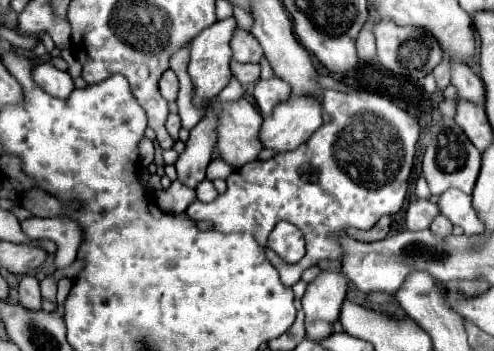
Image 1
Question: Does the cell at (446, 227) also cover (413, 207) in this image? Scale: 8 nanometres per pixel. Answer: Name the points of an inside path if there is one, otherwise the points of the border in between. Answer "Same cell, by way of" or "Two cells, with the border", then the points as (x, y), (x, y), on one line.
Two cells, with the border (430, 227), (430, 224), (434, 221), (434, 218), (439, 213)

